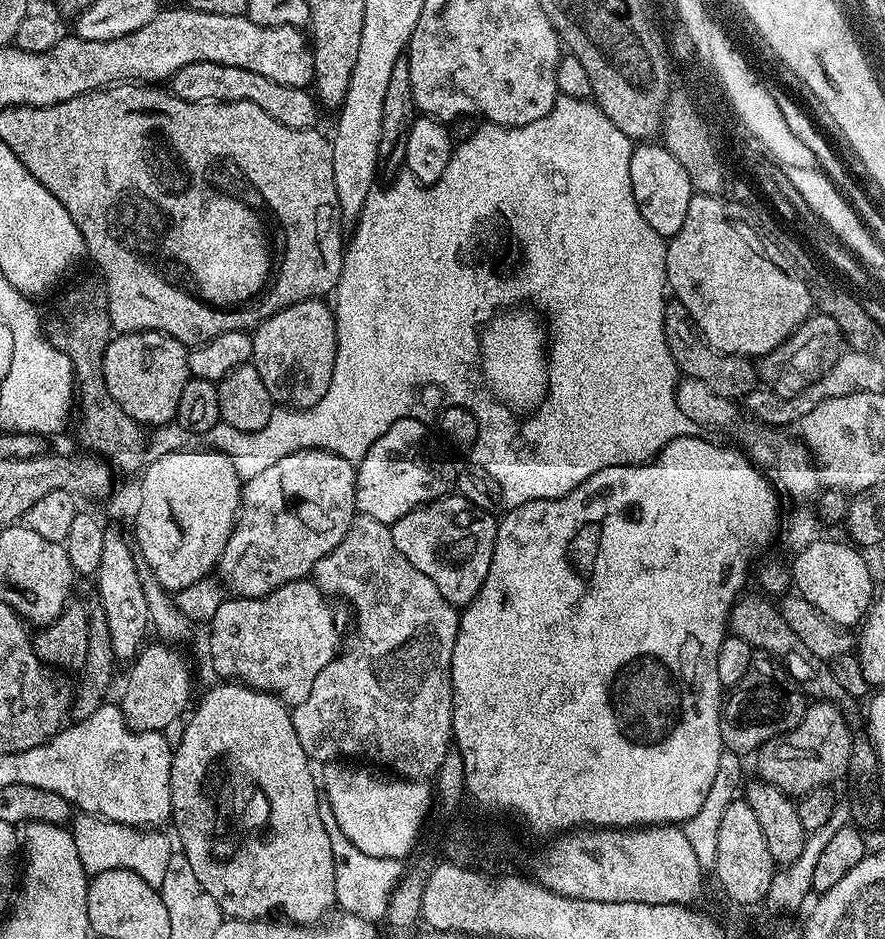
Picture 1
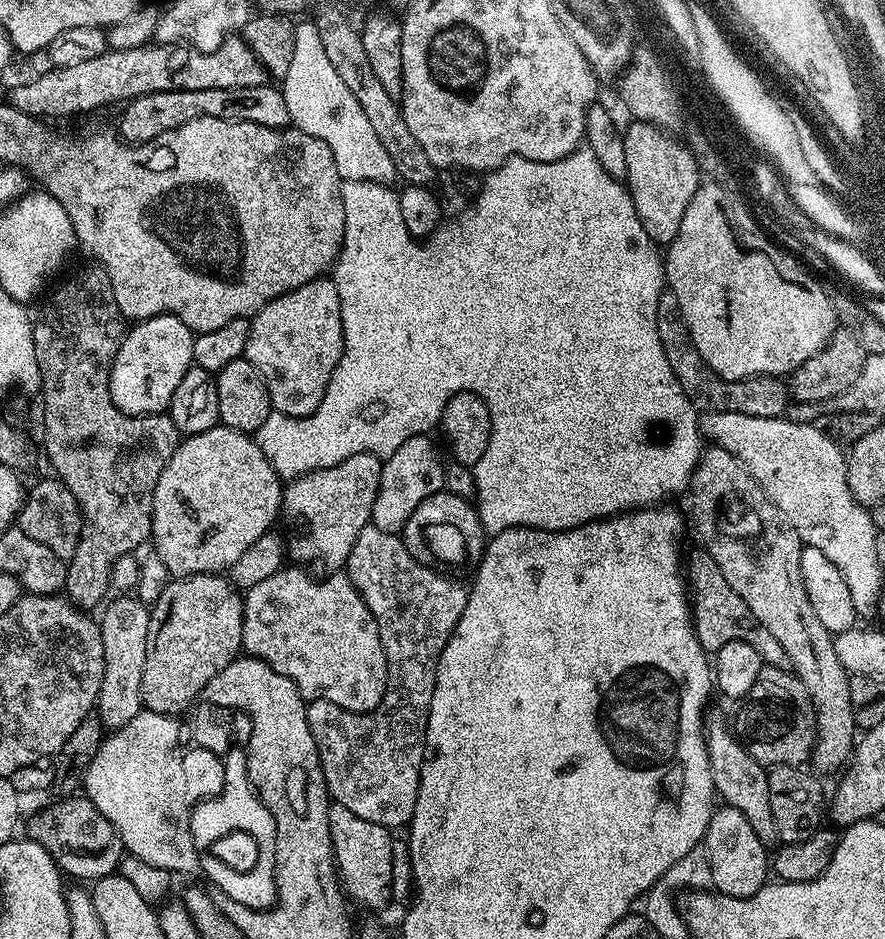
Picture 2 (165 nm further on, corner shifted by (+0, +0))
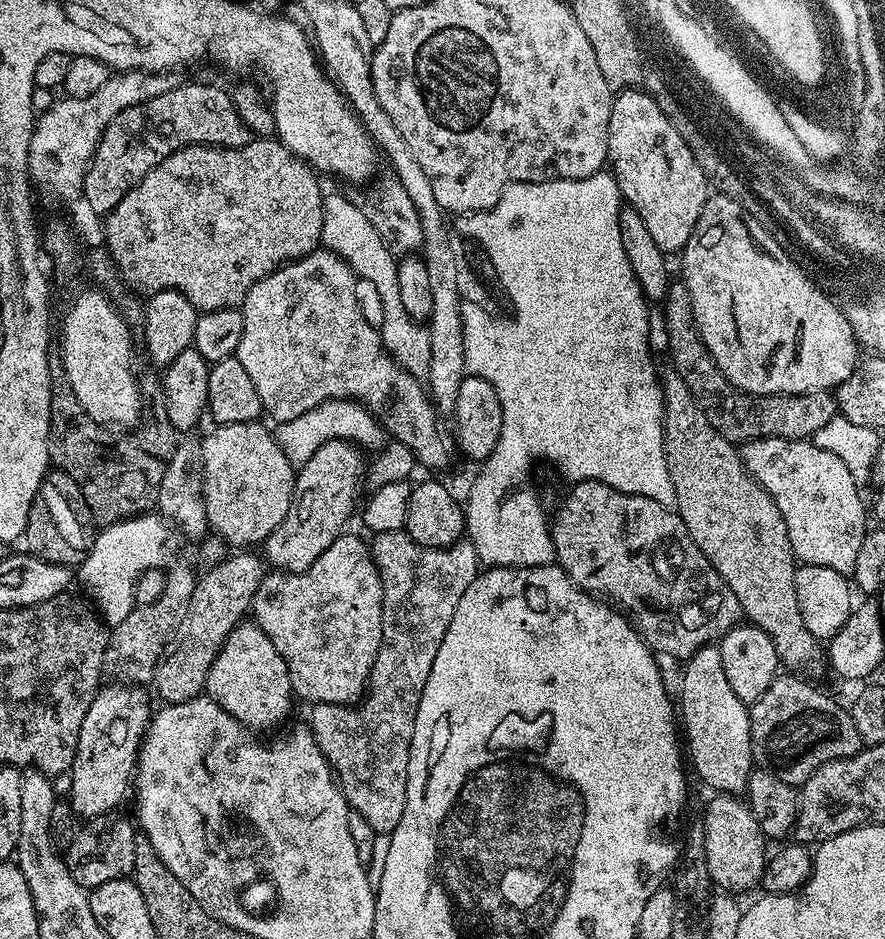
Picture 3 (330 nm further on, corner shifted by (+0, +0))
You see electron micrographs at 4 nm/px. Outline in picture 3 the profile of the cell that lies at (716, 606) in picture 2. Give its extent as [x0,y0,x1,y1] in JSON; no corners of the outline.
[550,480,741,662]

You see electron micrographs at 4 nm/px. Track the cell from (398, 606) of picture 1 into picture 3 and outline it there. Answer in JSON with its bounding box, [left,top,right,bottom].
[310,530,478,834]

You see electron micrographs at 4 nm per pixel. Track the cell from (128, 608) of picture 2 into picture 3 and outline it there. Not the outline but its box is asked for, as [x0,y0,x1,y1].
[70,682,154,818]

